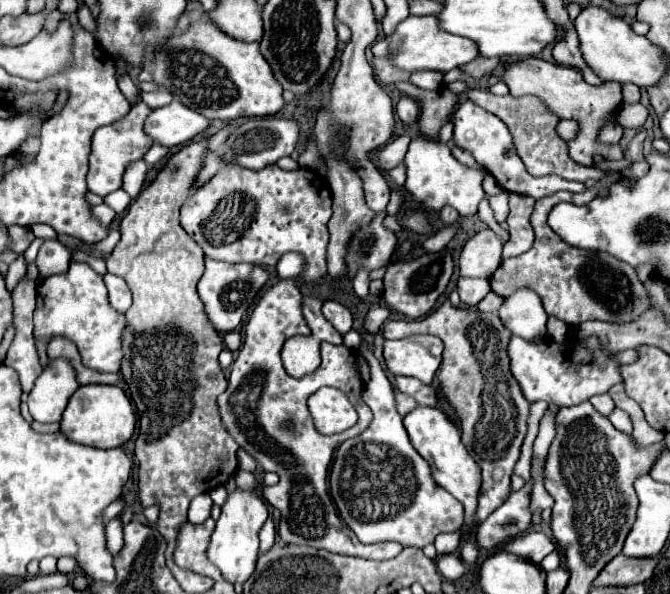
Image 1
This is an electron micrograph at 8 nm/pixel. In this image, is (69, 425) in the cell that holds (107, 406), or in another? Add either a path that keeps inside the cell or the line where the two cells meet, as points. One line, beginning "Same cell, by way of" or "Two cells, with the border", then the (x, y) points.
Same cell, by way of (88, 417)

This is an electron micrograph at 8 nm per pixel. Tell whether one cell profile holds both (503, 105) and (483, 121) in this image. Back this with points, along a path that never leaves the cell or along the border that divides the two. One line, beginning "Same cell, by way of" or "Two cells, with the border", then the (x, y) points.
Two cells, with the border (467, 99), (474, 102), (476, 106), (480, 106), (480, 108), (502, 119), (502, 122), (506, 124), (512, 135), (514, 146), (522, 161)

